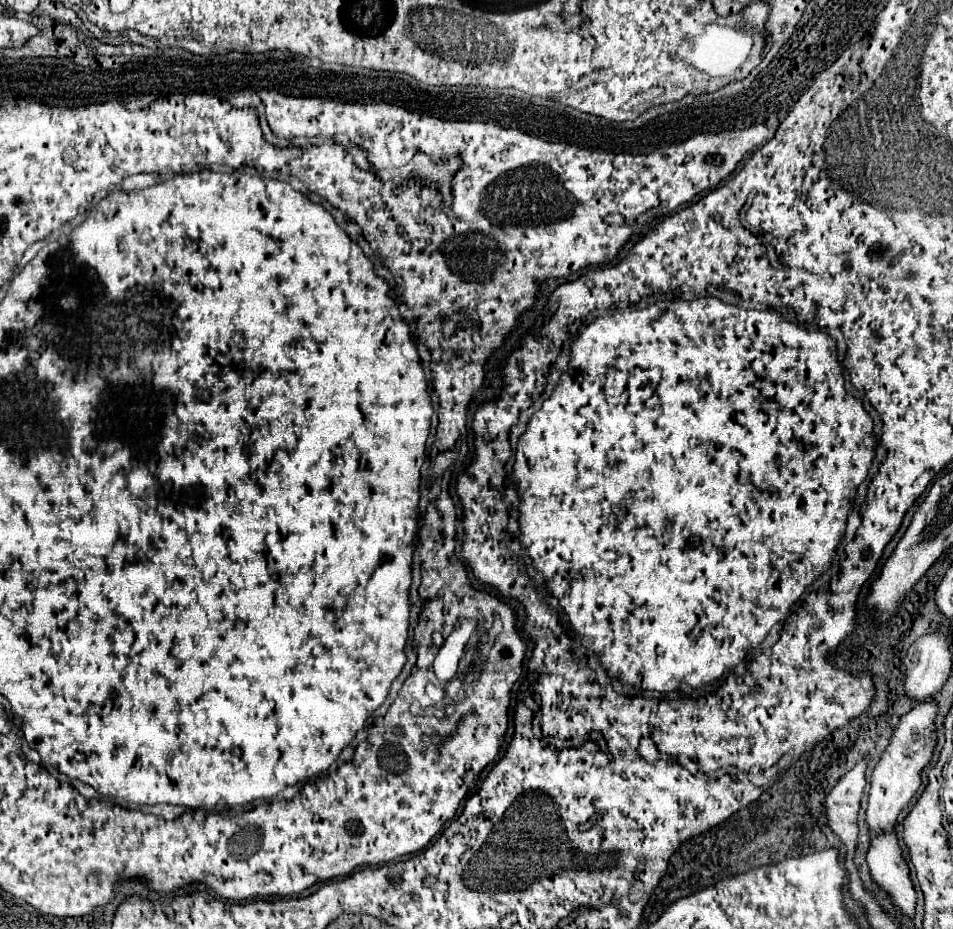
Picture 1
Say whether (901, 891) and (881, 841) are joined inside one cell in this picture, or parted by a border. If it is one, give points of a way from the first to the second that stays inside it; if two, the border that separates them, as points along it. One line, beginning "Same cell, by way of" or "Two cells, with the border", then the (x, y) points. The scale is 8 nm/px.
Same cell, by way of (888, 866)

